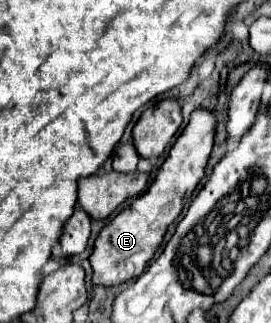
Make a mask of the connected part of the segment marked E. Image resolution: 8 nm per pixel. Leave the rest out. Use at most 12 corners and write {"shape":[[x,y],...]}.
{"shape":[[194,109],[154,183],[96,237],[94,285],[140,277],[204,177],[216,117]]}

